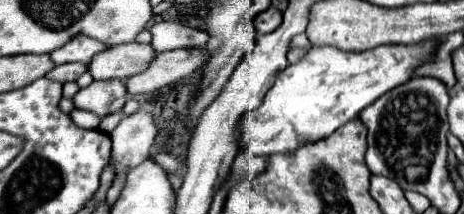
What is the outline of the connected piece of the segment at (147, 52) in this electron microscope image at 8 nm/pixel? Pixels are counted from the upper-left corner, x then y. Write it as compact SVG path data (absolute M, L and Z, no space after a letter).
M125 43L107 47L103 53L95 55L95 59L89 63L89 73L97 81L105 79L129 79L131 75L143 73L151 59L155 59L155 49L151 45L139 45L139 43Z

